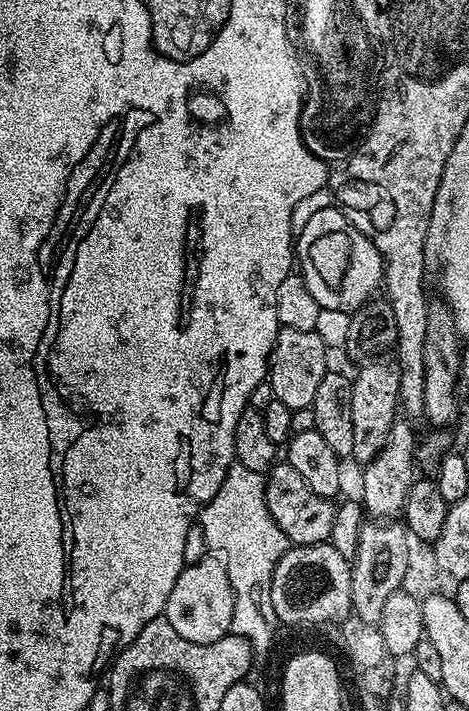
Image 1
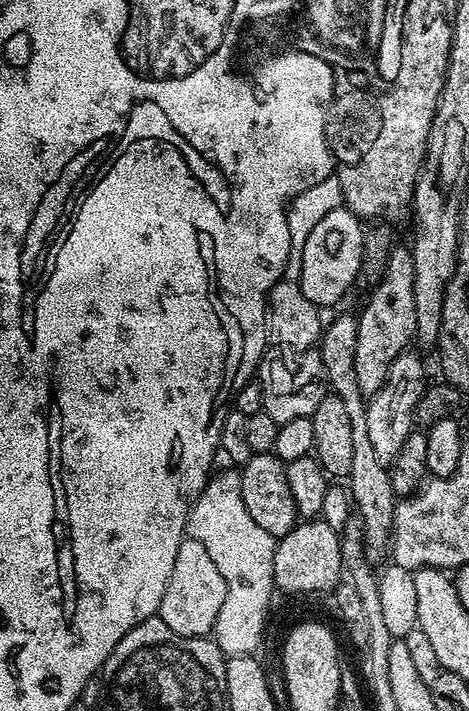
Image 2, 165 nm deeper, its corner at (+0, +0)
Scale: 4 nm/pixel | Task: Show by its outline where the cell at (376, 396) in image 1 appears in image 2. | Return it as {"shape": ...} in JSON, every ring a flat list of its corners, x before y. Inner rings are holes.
{"shape":[[393,247,388,265,381,280,371,289,372,297,364,304,364,309,358,312,358,346,354,350,354,374,358,374,358,386,365,397,370,398,386,382,386,374,394,362,404,352,409,351,416,335,416,315,414,314,414,262,411,247]]}

